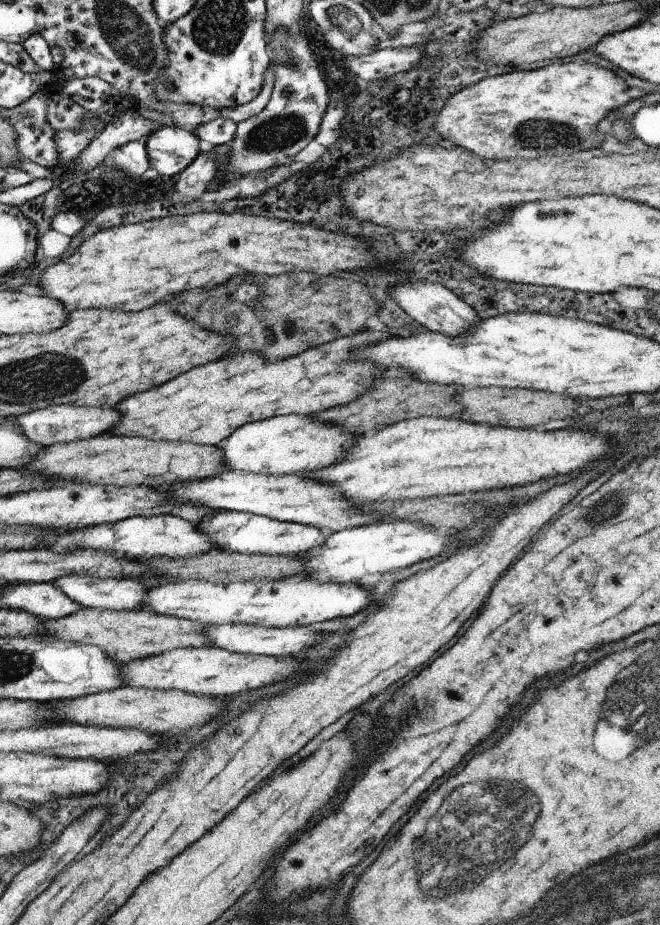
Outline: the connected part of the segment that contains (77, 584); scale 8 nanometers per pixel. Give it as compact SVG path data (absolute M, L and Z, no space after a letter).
M64 576L54 580L54 585L58 586L70 600L76 600L82 607L108 609L108 610L139 610L144 608L146 600L146 588L138 581L132 579L119 578L92 578L91 576Z

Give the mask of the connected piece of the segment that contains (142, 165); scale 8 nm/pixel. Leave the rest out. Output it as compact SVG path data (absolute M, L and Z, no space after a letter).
M146 139L129 142L110 151L104 163L114 170L124 172L126 176L140 179L140 176L148 170L149 160L147 156Z

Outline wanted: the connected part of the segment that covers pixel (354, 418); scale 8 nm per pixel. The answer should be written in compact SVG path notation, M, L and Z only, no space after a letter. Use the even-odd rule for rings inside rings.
M398 368L384 370L384 378L376 378L374 386L370 390L366 390L366 394L360 396L354 402L318 412L318 414L313 414L314 418L322 420L322 422L330 422L332 426L340 426L348 432L364 435L372 431L384 430L386 426L394 426L394 424L403 420L420 417L444 416L444 418L447 418L459 416L456 412L460 412L462 402L458 406L452 400L452 396L460 394L464 390L462 386L452 388L452 386L438 386L438 384L420 384L420 382L412 380L412 376L408 376L408 372L404 374L404 370L398 370L398 372L396 370ZM388 372L390 372L390 378L388 378Z

